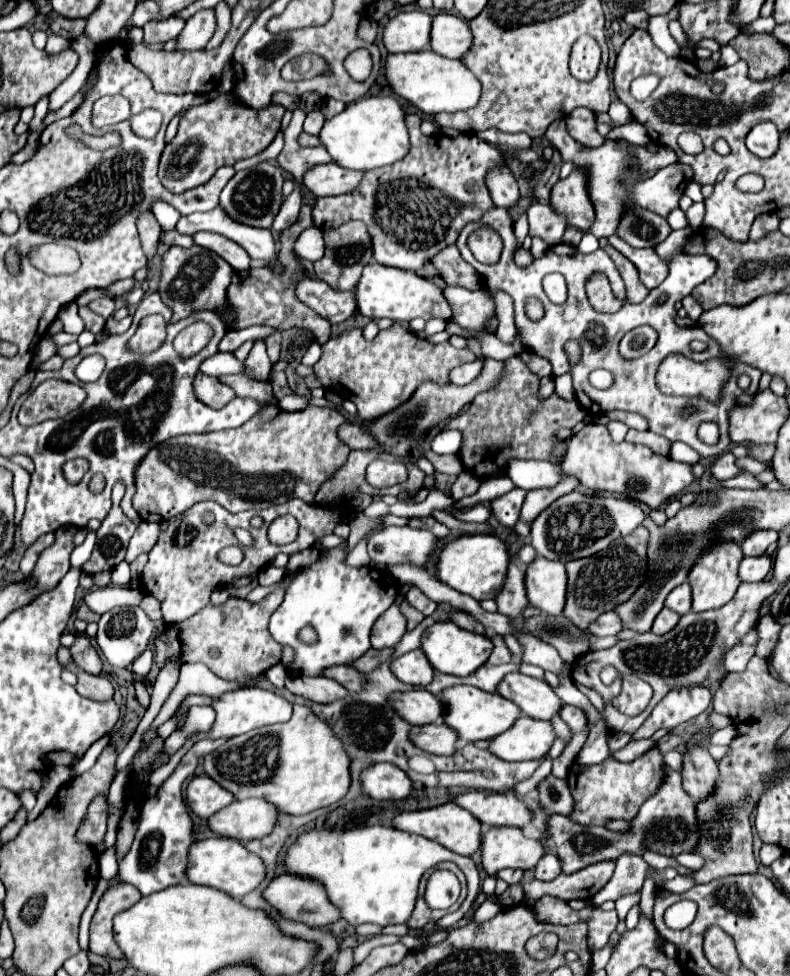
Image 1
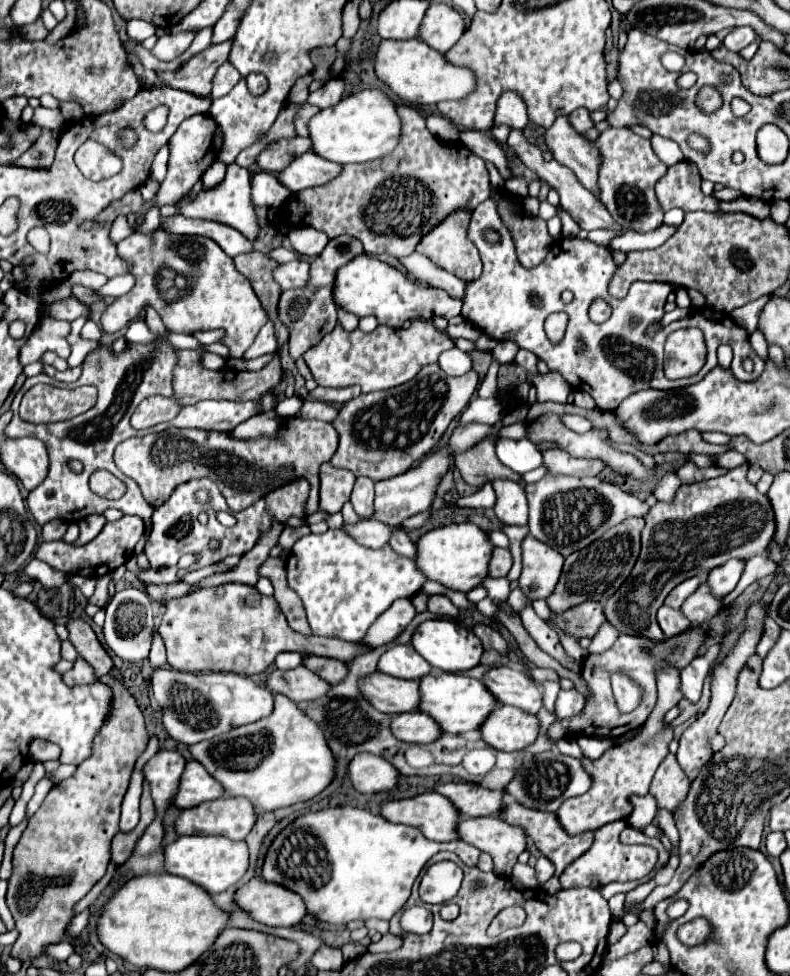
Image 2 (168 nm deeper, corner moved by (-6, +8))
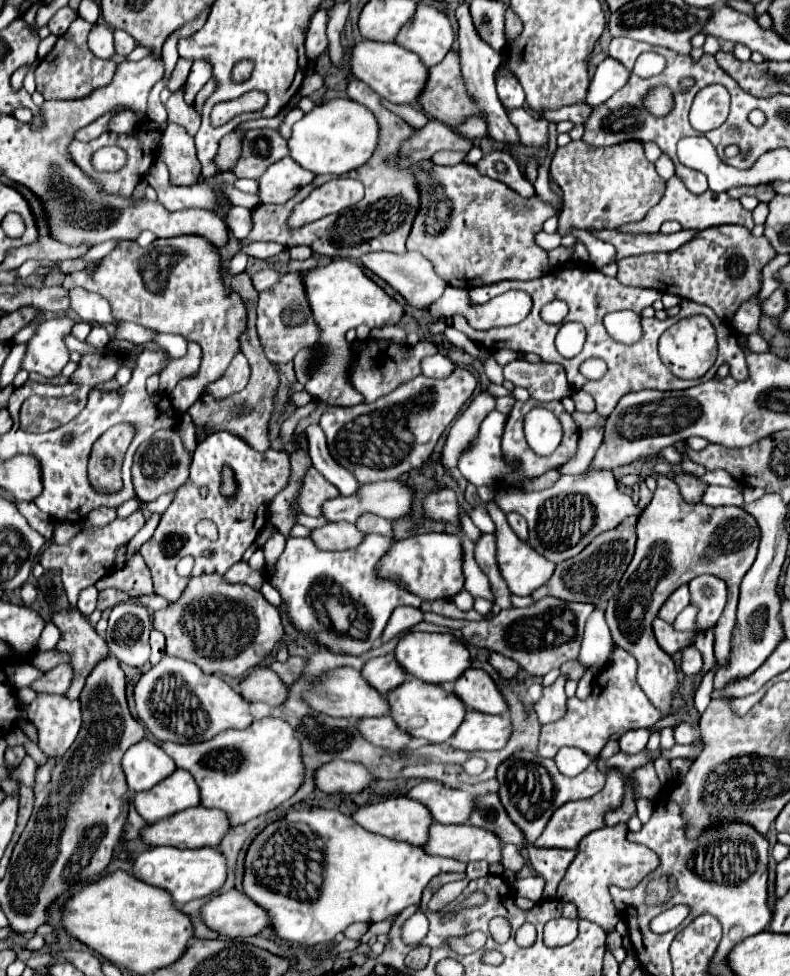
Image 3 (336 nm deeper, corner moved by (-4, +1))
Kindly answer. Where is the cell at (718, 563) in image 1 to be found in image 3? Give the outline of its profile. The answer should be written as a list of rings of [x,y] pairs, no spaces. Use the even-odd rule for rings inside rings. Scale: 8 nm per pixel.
[[[690,603],[690,605],[676,617],[674,627],[676,627],[678,631],[696,631],[696,615],[698,615],[696,605]]]

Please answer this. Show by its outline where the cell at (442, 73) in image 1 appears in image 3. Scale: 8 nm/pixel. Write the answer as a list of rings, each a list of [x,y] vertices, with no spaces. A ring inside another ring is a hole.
[[[362,41],[354,47],[348,71],[370,85],[382,99],[390,103],[418,103],[424,93],[424,83],[428,83],[428,67],[420,61],[418,55],[400,47],[398,43],[378,43],[378,41]]]

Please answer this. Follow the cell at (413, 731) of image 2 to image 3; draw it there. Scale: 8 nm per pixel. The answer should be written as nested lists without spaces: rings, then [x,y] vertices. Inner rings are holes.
[[[388,715],[362,719],[358,723],[358,729],[370,743],[388,751],[402,751],[412,741],[412,737],[406,735],[406,731],[400,731],[400,727],[396,727],[394,719]]]

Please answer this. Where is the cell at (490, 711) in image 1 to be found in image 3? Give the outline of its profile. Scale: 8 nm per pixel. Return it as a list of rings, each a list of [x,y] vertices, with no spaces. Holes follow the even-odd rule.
[[[408,677],[412,681],[404,681],[400,687],[388,693],[390,703],[390,715],[396,721],[396,725],[404,731],[408,731],[412,737],[426,739],[430,743],[444,743],[456,735],[456,727],[464,721],[464,715],[468,713],[468,707],[464,707],[464,701],[454,691],[446,691],[442,685],[424,683],[416,677]]]

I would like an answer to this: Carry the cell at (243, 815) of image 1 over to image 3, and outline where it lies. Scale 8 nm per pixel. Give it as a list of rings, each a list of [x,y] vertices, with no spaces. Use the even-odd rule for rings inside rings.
[[[192,807],[184,809],[176,815],[170,815],[168,819],[160,819],[158,823],[148,825],[142,831],[142,839],[148,845],[170,845],[178,849],[198,849],[198,847],[218,847],[226,833],[230,831],[228,815],[220,809],[206,809],[206,807]]]

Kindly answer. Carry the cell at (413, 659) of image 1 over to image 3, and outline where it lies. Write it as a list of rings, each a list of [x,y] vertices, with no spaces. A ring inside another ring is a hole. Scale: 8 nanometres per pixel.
[[[392,653],[390,655],[384,655],[384,657],[370,659],[364,665],[364,673],[362,675],[382,695],[394,691],[408,677],[406,671],[404,671],[404,667],[400,667],[400,663],[396,661],[396,657]]]

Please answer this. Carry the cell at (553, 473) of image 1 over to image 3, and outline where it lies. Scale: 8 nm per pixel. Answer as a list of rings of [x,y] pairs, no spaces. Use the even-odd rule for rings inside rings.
[[[490,411],[480,424],[476,439],[462,453],[458,469],[472,485],[494,485],[510,475],[514,469],[506,469],[501,438],[506,425],[506,415]]]

